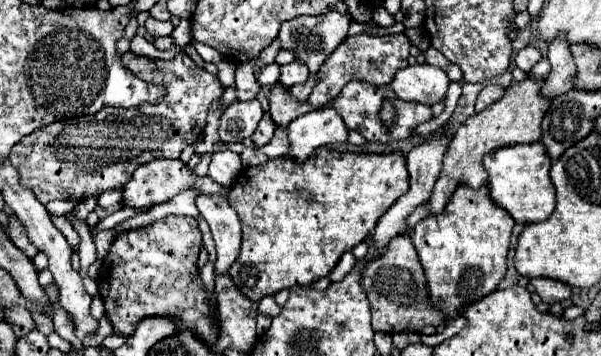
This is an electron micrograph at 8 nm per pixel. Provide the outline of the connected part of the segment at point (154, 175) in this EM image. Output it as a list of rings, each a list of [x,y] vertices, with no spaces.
[[[153,160],[151,164],[139,166],[137,172],[131,176],[131,180],[125,184],[123,188],[123,198],[121,204],[127,208],[147,208],[147,206],[155,206],[161,202],[171,200],[173,196],[177,196],[183,190],[195,190],[197,194],[219,194],[219,196],[229,196],[229,188],[219,188],[219,184],[215,184],[209,176],[199,176],[195,174],[193,168],[189,168],[183,160]]]

